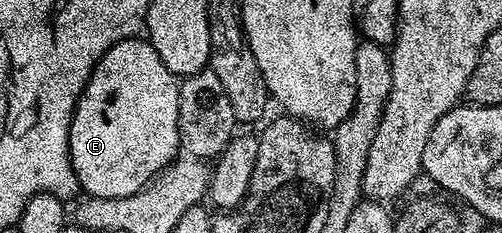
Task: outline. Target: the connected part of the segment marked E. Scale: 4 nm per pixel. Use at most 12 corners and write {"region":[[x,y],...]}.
{"region":[[143,37],[92,69],[68,151],[130,196],[180,150],[180,82]]}

